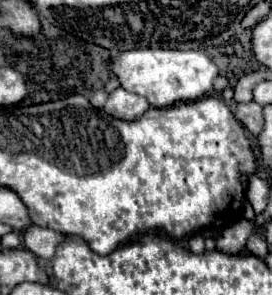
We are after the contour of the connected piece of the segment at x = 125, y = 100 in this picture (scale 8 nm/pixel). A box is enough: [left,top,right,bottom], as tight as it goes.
[105,87,149,121]

